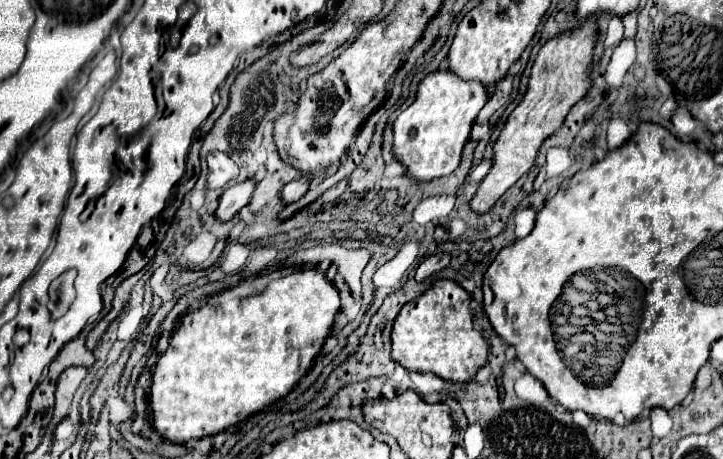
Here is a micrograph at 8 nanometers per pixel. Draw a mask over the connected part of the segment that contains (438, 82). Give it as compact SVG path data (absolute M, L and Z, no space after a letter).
M436 70L418 84L414 104L410 104L394 122L394 156L416 180L434 180L448 176L460 164L462 148L470 138L478 112L488 102L488 88L480 82L458 78L450 70Z

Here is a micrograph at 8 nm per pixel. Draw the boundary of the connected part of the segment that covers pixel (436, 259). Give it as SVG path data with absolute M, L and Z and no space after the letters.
M436 252L434 256L428 256L428 258L418 266L418 270L416 270L416 280L422 282L422 280L426 280L428 276L432 276L434 272L446 268L448 264L450 264L450 254L448 254L448 252Z

